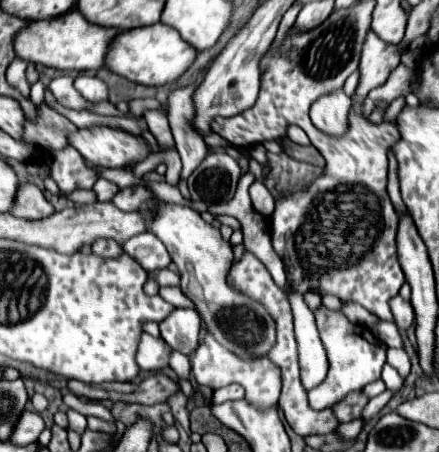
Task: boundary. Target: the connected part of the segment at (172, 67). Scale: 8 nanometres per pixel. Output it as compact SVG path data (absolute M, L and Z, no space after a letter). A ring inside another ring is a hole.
M158 22L152 26L140 26L118 32L112 38L110 50L106 54L106 68L144 86L164 86L174 82L174 78L178 78L186 70L186 66L194 62L194 58L196 50L182 40L178 30Z

